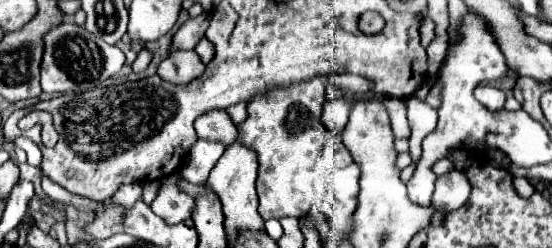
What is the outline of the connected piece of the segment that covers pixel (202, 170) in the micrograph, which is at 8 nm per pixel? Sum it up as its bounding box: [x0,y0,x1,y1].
[182,138,226,184]

